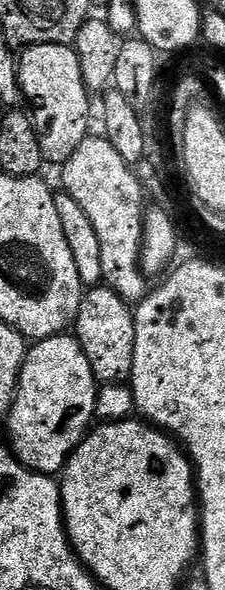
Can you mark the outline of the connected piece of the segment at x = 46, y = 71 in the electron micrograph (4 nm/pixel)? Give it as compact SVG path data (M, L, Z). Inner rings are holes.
M39 43L36 47L26 48L22 54L18 56L19 83L29 107L31 103L41 153L48 164L62 165L73 157L77 145L89 135L87 118L91 115L91 103L87 100L89 92L81 77L79 54L74 46L56 43Z

